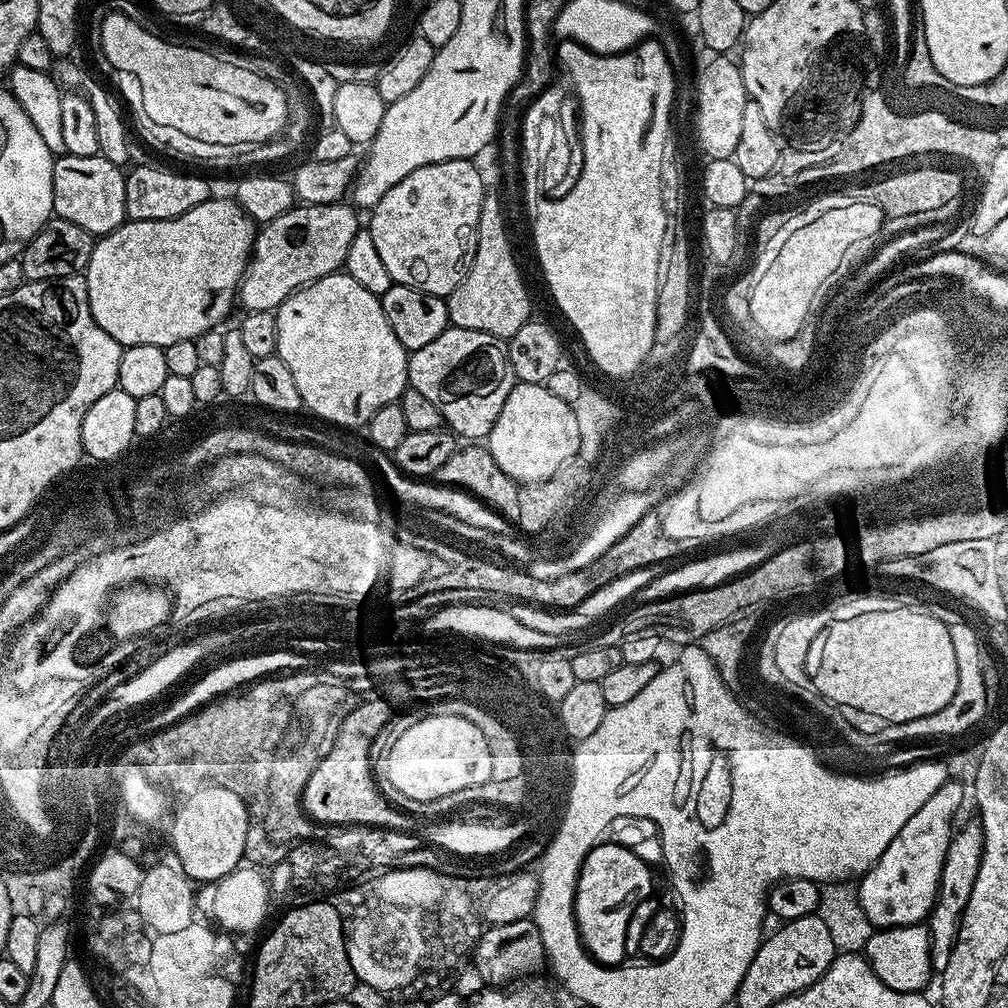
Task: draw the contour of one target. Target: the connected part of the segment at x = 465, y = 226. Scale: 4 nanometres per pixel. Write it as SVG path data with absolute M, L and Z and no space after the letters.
M471 159L443 160L437 164L427 164L414 170L398 186L394 186L371 209L372 221L367 221L366 230L374 238L374 246L386 270L390 270L397 284L414 286L426 294L447 298L464 281L468 267L474 262L478 246L478 222L486 187L478 176Z

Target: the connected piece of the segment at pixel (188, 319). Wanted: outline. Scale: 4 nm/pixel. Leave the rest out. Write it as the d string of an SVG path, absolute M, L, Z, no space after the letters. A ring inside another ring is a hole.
M209 198L206 202L202 202L198 206L194 206L194 210L186 210L186 214L182 214L178 218L170 218L169 220L128 220L115 228L109 236L101 236L92 245L92 253L90 254L90 262L86 269L86 279L88 281L88 301L90 302L90 314L94 314L94 322L98 322L98 326L102 326L102 330L106 330L106 334L110 334L110 338L114 338L122 346L138 346L139 344L149 344L150 346L158 346L165 348L170 346L170 342L182 342L183 340L195 340L197 336L206 334L212 329L219 329L223 320L227 318L228 311L231 310L232 304L234 308L234 301L238 296L238 289L240 286L240 279L244 276L244 268L248 265L248 258L252 254L252 243L256 240L256 233L258 231L257 225L241 210L239 204L235 199L228 198L228 200L216 200L216 198Z

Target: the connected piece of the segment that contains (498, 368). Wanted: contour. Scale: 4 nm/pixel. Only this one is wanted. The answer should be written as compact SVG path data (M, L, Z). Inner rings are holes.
M449 326L434 342L422 346L408 358L408 382L418 394L423 394L428 401L434 402L438 410L442 410L445 425L455 432L457 437L468 442L483 441L490 434L494 422L498 422L498 414L506 406L506 398L510 390L518 383L514 374L514 366L510 366L510 358L505 341L499 336L491 336L482 330L466 330Z

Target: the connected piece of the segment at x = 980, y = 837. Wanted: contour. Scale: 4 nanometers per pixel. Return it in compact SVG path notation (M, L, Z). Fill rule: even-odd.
M977 821L960 827L953 833L950 846L947 847L946 858L943 859L942 876L939 878L939 892L936 904L928 919L929 936L931 938L931 964L935 973L944 972L959 928L961 913L964 912L966 902L969 901L973 890L974 878L977 877L978 866L981 862L981 852L984 849L984 835Z

